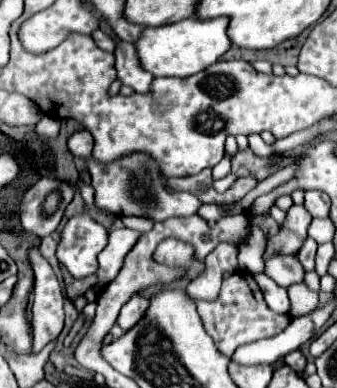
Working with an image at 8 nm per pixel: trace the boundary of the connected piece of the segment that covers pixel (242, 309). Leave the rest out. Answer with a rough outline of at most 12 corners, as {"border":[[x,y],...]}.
{"border":[[251,274],[219,298],[193,300],[217,350],[275,336],[291,322],[265,304]]}

